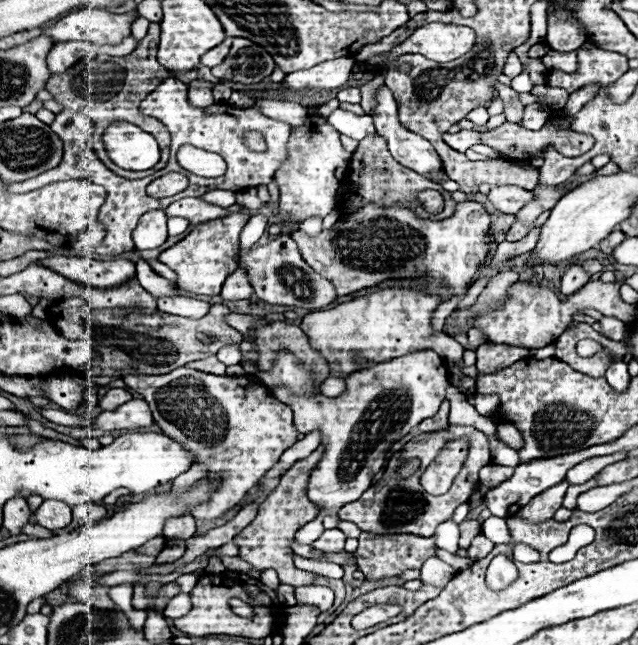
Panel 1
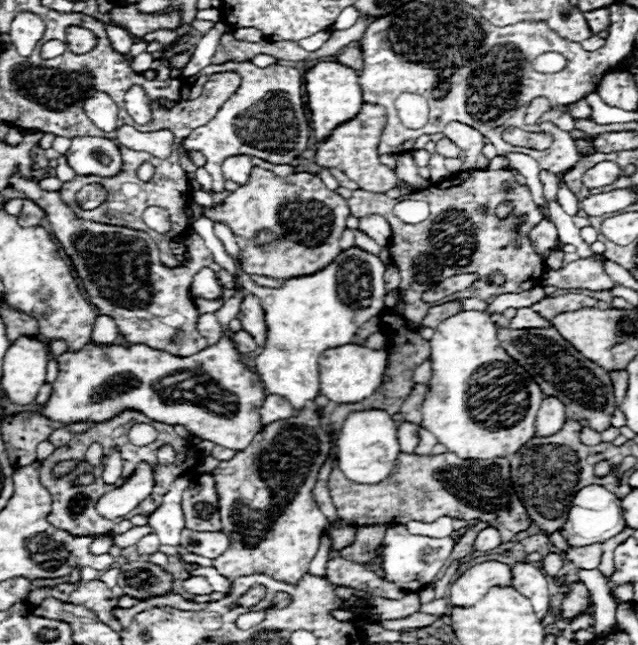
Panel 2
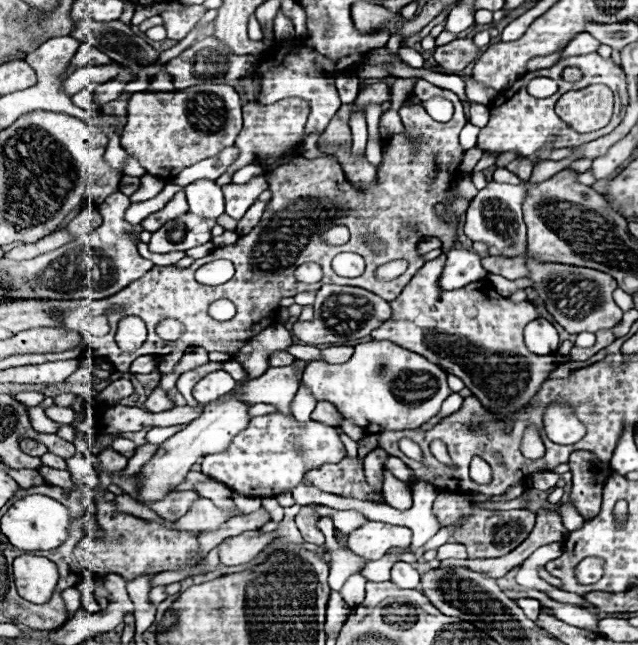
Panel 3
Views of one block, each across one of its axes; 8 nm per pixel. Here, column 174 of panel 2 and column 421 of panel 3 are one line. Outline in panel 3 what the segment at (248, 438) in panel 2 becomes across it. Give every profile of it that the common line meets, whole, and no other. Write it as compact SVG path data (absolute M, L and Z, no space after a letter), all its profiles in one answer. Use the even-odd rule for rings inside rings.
M364 342L354 348L350 362L330 366L310 362L304 370L302 384L308 386L316 400L332 402L344 418L354 420L366 432L414 430L440 412L442 402L452 394L446 384L446 372L416 352L402 350L392 342Z

